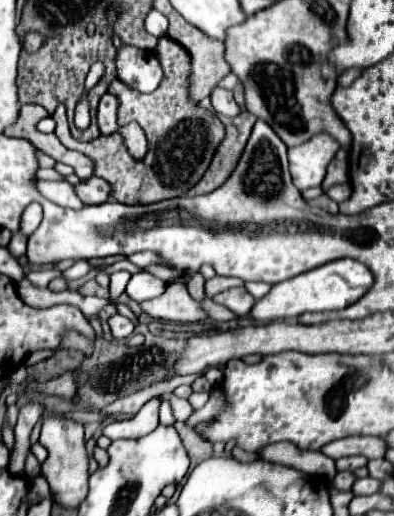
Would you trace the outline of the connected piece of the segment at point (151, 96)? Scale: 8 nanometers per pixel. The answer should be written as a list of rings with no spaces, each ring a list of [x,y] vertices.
[[[162,37],[154,49],[164,77],[160,81],[160,87],[152,93],[140,93],[130,89],[120,79],[114,79],[108,88],[108,92],[118,95],[118,125],[126,125],[130,121],[136,121],[142,125],[146,139],[148,139],[148,155],[142,161],[136,161],[128,155],[120,133],[112,135],[100,135],[90,143],[80,143],[70,135],[68,121],[66,121],[66,107],[58,105],[52,119],[56,121],[56,137],[62,141],[64,147],[72,151],[80,151],[94,163],[96,177],[104,179],[112,187],[112,199],[118,203],[128,205],[146,205],[156,203],[162,199],[182,197],[190,187],[194,187],[204,171],[210,165],[210,159],[218,147],[218,143],[224,137],[224,125],[220,119],[200,109],[198,105],[190,103],[188,99],[188,71],[190,71],[190,55],[182,45],[172,41],[170,37]]]

